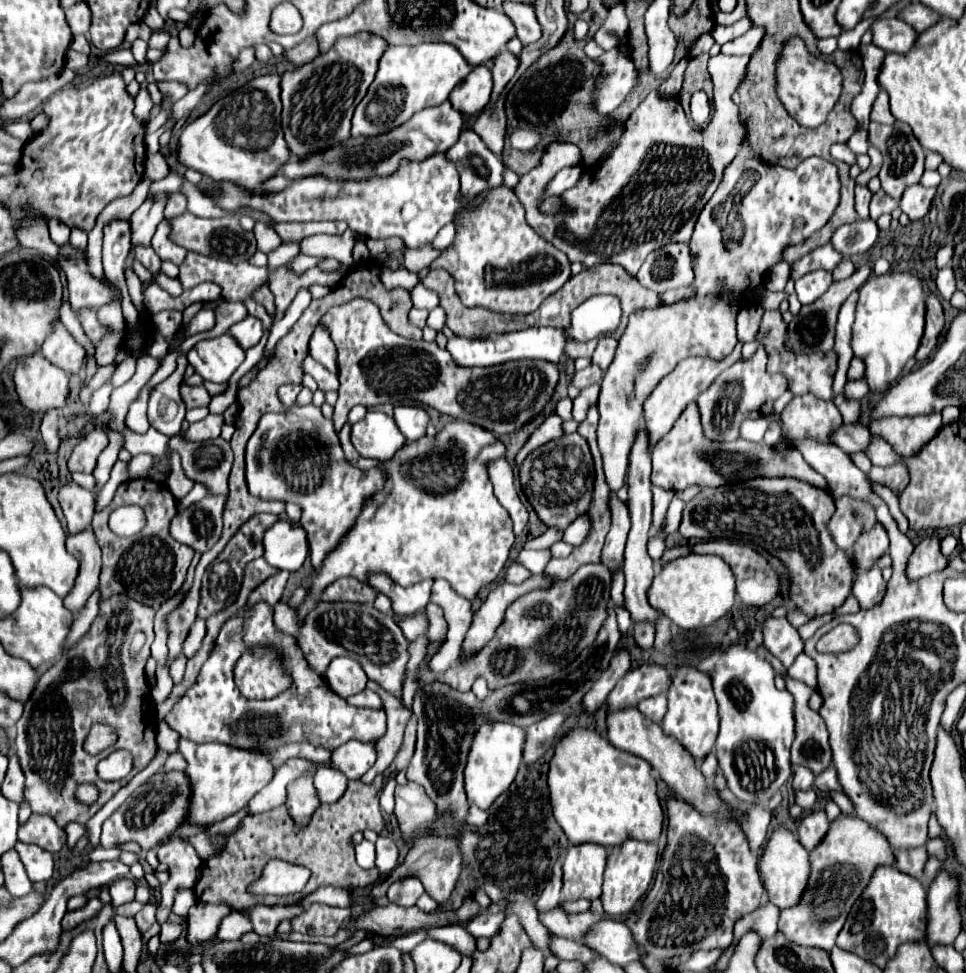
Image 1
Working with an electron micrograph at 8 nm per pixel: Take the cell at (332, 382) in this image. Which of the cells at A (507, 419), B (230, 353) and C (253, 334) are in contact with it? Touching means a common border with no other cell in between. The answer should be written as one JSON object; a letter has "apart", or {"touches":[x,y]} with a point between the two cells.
{"A":{"touches":[339,383]},"B":"apart","C":"apart"}

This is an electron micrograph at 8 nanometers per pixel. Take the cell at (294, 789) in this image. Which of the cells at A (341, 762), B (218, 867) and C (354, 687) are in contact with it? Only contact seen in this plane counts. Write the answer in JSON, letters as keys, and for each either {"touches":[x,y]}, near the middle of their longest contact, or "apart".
{"A":"apart","B":{"touches":[294,817]},"C":"apart"}

